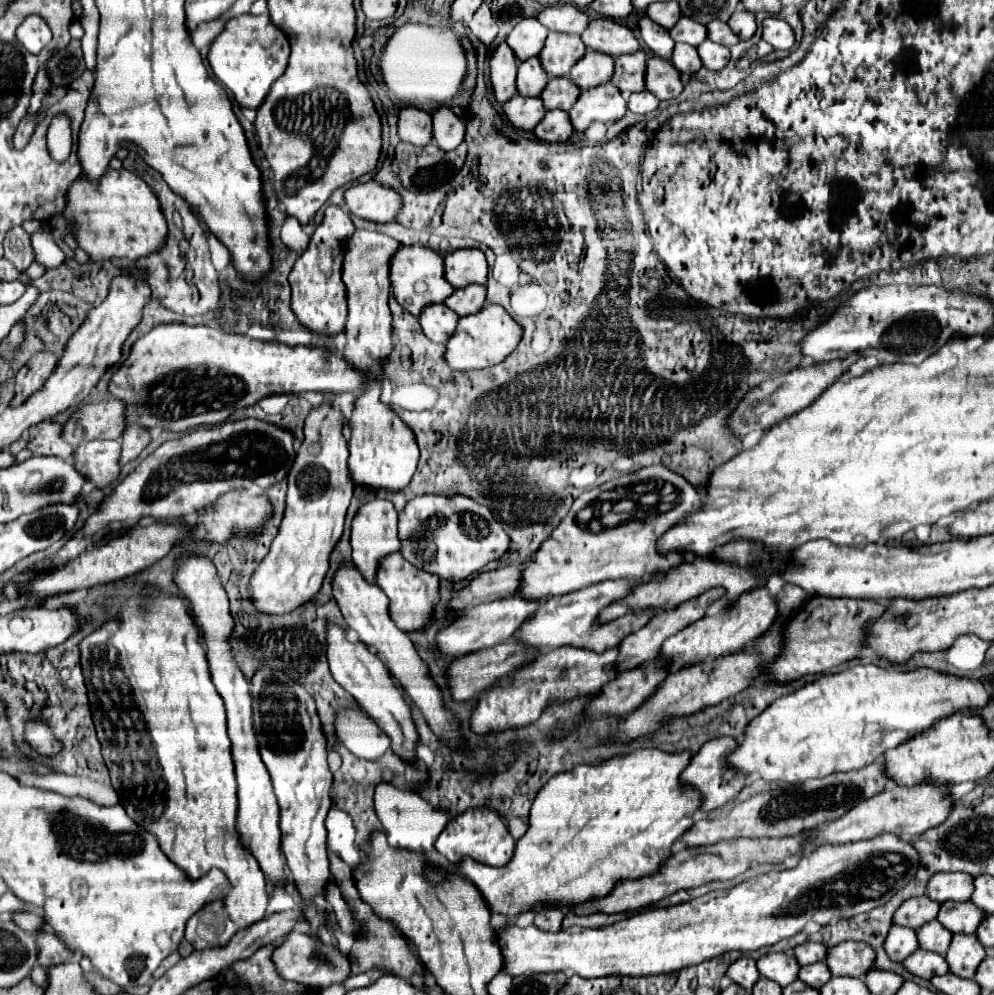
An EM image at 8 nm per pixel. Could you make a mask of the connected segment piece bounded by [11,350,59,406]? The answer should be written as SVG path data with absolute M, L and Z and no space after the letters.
M47 350L37 352L15 376L17 380L17 388L15 388L15 398L11 402L11 406L19 406L27 400L29 394L37 392L39 386L43 386L43 382L51 376L51 372L57 366L57 354L51 354Z

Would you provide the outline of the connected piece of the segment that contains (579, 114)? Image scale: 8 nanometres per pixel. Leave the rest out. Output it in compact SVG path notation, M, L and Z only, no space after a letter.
M611 82L583 90L569 116L577 132L585 132L591 122L615 122L627 114L627 102Z

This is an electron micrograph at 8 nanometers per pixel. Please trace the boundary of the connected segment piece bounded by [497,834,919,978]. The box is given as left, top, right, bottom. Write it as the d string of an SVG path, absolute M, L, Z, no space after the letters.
M879 834L879 838L869 838L863 842L847 842L843 846L819 846L817 850L803 854L797 868L791 870L773 870L757 878L745 880L731 890L709 892L701 898L693 898L679 906L653 908L629 916L621 922L601 928L581 928L571 926L559 932L545 932L537 926L519 928L517 924L507 924L505 930L497 930L497 944L503 954L503 972L511 976L521 974L543 974L543 972L565 972L577 974L583 978L597 978L609 974L625 976L651 976L677 972L681 968L717 958L725 952L739 950L751 952L763 946L777 944L779 940L791 938L803 930L803 926L813 920L819 926L827 926L831 920L853 918L855 914L873 910L891 900L891 896L909 884L919 870L919 852L907 840L901 840L897 834Z

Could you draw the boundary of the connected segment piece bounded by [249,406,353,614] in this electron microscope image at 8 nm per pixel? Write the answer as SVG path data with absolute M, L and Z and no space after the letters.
M329 406L315 408L305 418L305 440L289 472L287 510L283 522L271 544L269 554L259 562L257 570L249 580L249 592L251 592L249 600L261 614L289 614L299 606L311 602L323 586L323 578L329 570L329 558L343 534L345 514L353 496L353 484L349 480L349 468L347 468L347 442L341 434L341 426L343 426L343 416Z

